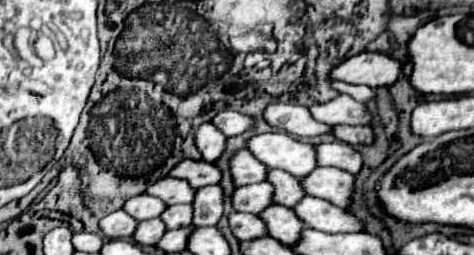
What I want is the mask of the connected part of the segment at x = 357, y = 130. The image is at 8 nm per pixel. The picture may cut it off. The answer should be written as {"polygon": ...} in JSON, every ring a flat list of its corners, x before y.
{"polygon":[[336,125,330,133,348,145,368,145,374,141,372,129,368,125]]}

